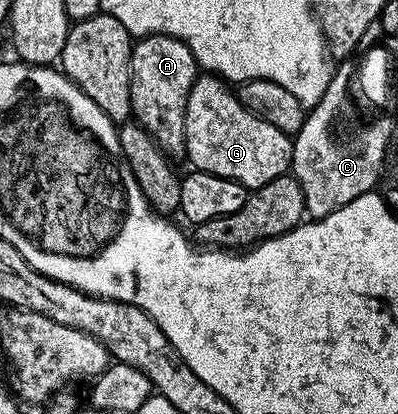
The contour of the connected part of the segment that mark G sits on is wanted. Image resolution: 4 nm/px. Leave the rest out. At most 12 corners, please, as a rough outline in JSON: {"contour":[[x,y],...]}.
{"contour":[[211,72],[195,79],[186,161],[248,191],[288,173],[292,139]]}

